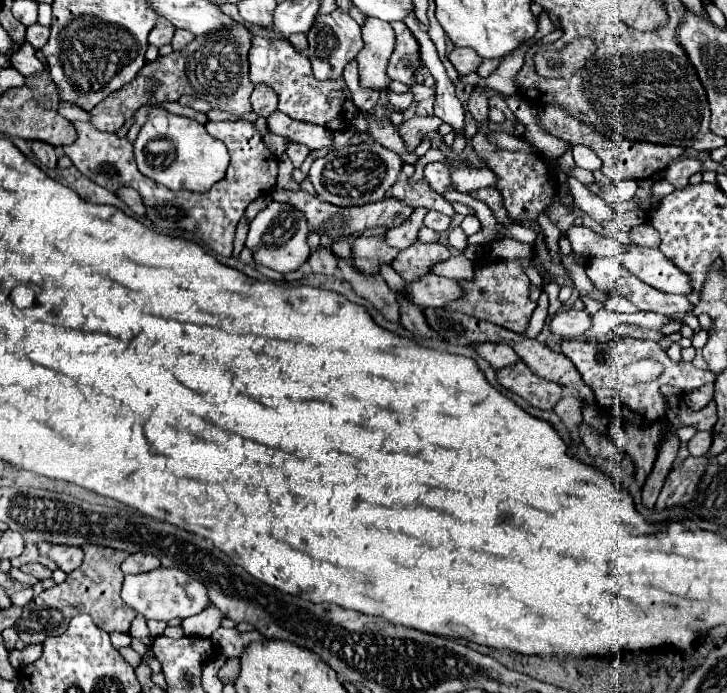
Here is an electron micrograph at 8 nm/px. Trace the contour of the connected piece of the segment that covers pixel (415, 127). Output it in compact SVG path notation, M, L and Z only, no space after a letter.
M416 115L410 121L404 121L398 127L398 133L402 135L402 139L406 141L408 151L412 153L418 147L418 143L426 137L426 133L436 131L440 125L442 125L442 119L438 119L436 115L432 115L432 117L418 117Z

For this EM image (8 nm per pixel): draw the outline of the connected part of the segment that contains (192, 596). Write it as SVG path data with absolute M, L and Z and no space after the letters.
M154 569L150 573L140 575L126 575L124 587L122 587L122 599L128 607L132 607L136 613L144 615L146 619L156 621L170 621L170 619L186 619L190 615L196 615L198 611L206 609L208 605L208 593L206 587L190 577L188 573L180 569Z

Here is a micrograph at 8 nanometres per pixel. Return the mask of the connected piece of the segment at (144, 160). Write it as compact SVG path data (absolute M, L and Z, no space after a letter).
M154 107L148 117L150 119L142 125L138 139L134 141L134 159L142 175L174 191L188 189L196 193L208 191L222 179L228 167L228 149L222 141L208 135L204 125L160 107Z

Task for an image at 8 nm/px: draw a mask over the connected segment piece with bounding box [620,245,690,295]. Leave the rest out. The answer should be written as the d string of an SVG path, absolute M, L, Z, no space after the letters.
M626 245L624 249L626 251L620 255L620 263L640 281L666 293L690 293L690 279L686 279L674 263L666 261L658 249L638 245Z

